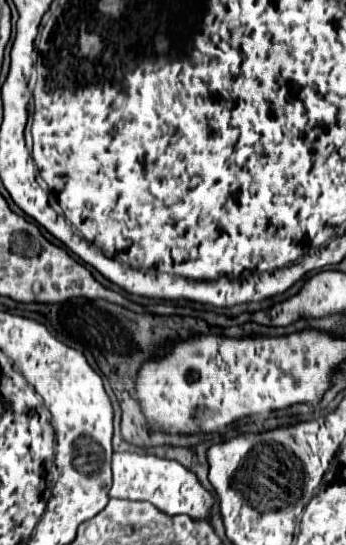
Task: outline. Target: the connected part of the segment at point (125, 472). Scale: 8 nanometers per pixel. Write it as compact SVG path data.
M122 452L122 454L114 454L112 458L112 474L114 480L108 492L110 498L144 500L170 516L186 514L198 520L210 518L210 508L214 504L212 494L206 488L202 488L198 478L190 470L180 466L176 460L164 460L158 456L136 454L136 452Z

